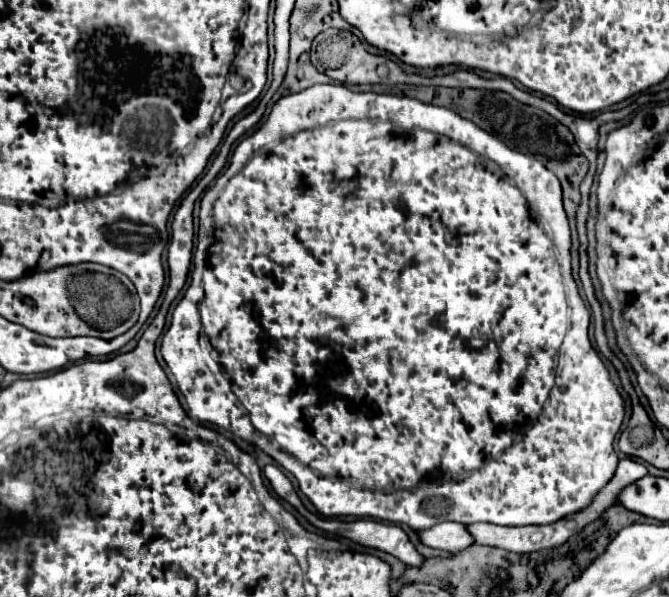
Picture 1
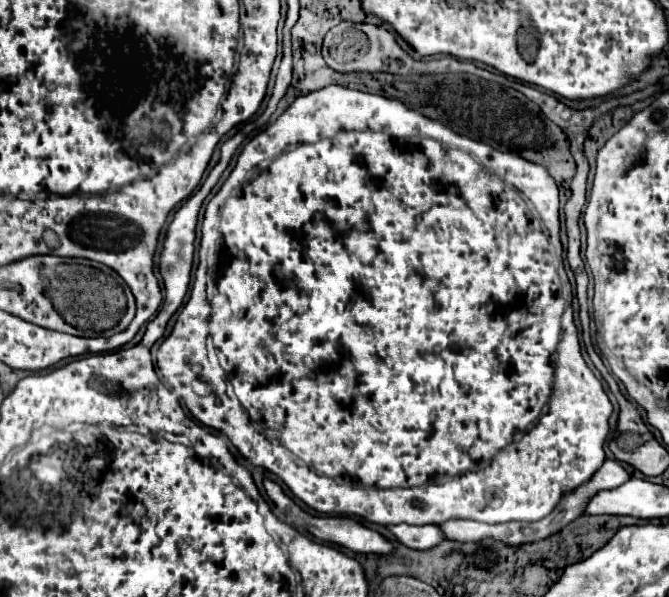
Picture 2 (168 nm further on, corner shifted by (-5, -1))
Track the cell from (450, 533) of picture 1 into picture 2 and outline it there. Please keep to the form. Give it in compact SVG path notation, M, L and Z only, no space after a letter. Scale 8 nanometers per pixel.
M394 525L386 527L398 543L410 547L410 549L428 549L444 541L442 531L436 525Z

